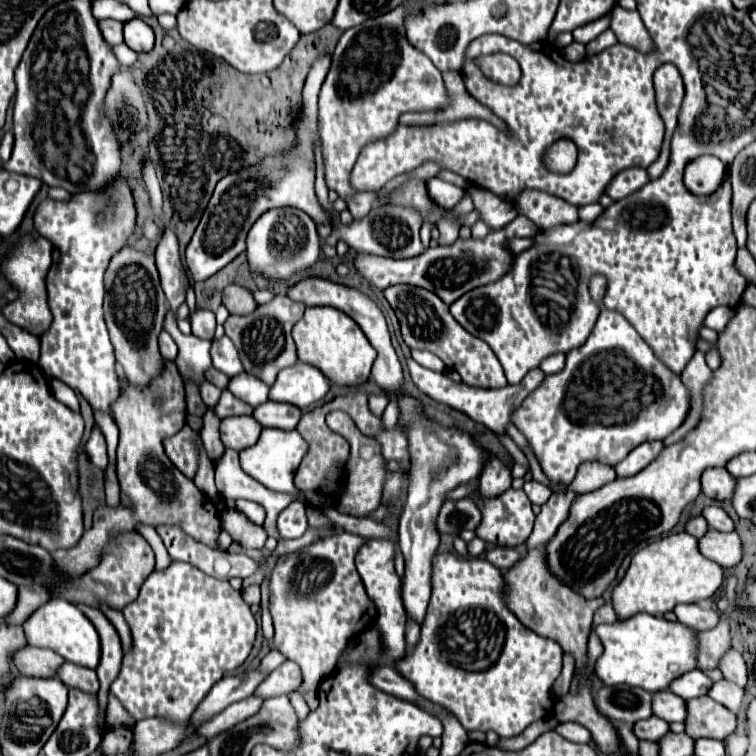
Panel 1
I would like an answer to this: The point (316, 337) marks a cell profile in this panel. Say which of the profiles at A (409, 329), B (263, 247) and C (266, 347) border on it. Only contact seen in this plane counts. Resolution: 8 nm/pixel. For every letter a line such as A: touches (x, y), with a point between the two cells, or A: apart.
A: apart
B: apart
C: touches (292, 336)

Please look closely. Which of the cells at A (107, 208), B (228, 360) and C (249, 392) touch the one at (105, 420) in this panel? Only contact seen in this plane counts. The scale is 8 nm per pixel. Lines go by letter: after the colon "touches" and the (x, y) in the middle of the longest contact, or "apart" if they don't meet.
A: touches (102, 410)
B: apart
C: apart

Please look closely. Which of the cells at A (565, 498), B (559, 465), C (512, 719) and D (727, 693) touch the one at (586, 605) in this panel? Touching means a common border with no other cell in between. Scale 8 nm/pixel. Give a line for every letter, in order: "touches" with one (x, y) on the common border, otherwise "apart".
A: touches (533, 547)
B: apart
C: touches (505, 599)
D: apart

